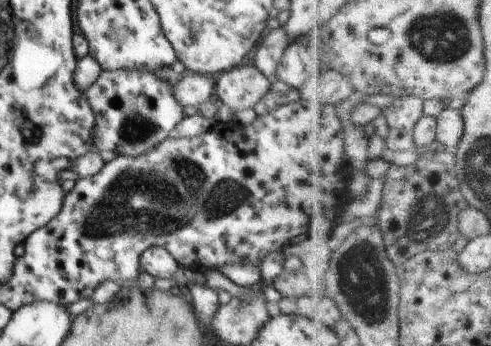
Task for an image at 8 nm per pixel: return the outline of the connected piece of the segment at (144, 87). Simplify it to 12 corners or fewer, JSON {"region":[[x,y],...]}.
{"region":[[102,71],[84,94],[102,155],[139,156],[187,117],[155,71]]}

